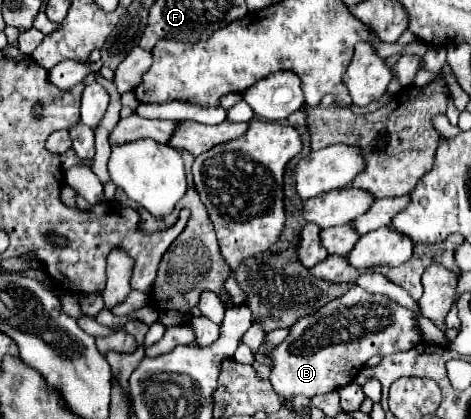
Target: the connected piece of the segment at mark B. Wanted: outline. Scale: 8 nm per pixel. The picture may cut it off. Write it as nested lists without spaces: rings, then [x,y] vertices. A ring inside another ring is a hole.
[[[353,286],[343,296],[319,308],[319,312],[297,320],[289,328],[285,342],[269,354],[273,360],[271,384],[287,402],[291,402],[293,394],[313,398],[315,394],[333,392],[351,384],[371,356],[395,354],[415,344],[419,344],[419,332],[411,308],[399,306],[385,294],[371,294],[361,286]]]

